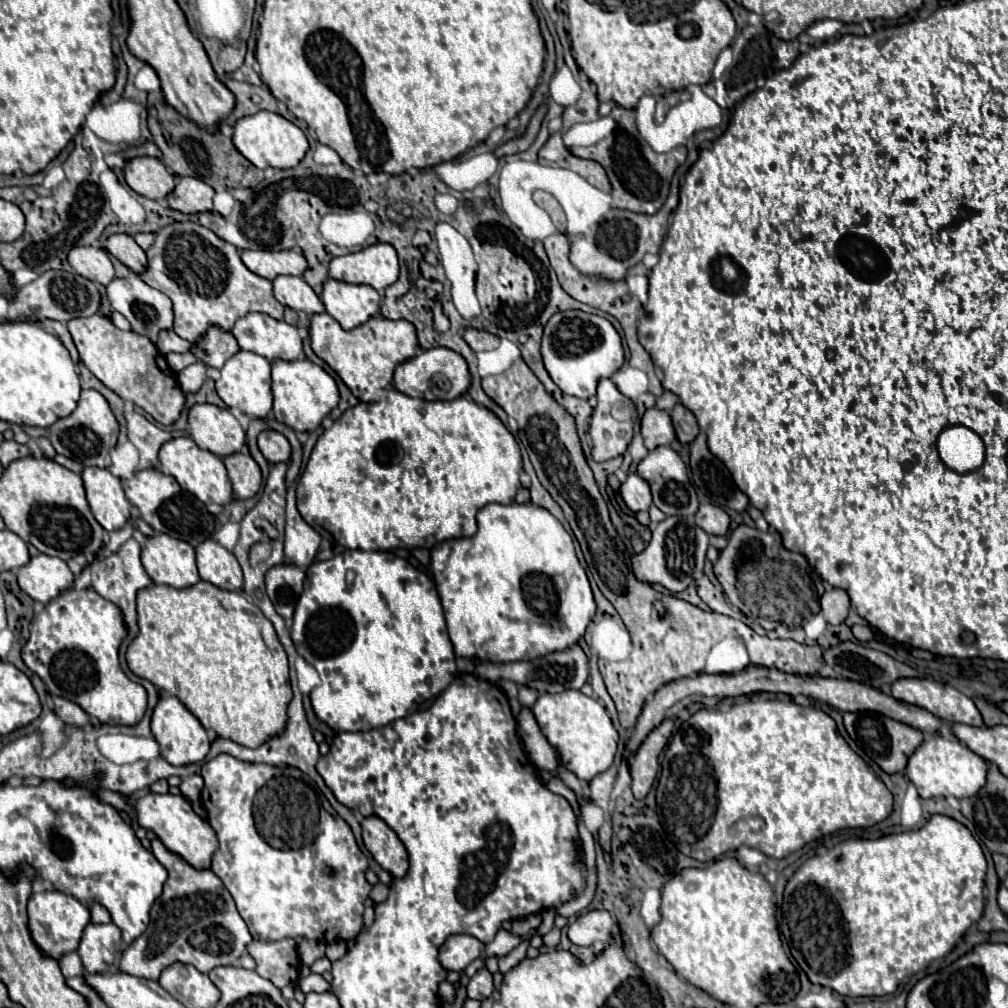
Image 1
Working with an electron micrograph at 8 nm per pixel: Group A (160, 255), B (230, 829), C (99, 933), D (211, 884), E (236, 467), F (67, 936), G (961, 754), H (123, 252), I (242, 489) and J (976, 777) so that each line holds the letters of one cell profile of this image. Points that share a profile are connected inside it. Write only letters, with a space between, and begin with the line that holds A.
A
B
C
D
E I
F
G J
H

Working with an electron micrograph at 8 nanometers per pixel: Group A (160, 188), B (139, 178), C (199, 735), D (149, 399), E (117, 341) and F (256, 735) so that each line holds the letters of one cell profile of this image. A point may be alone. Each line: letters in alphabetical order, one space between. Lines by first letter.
A B
C
D E
F

